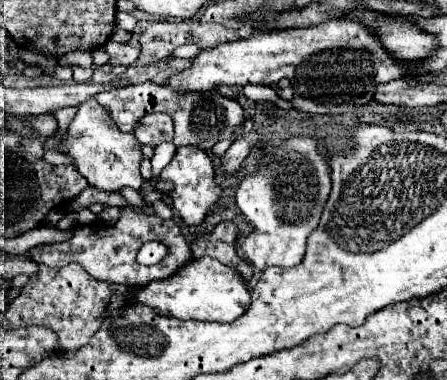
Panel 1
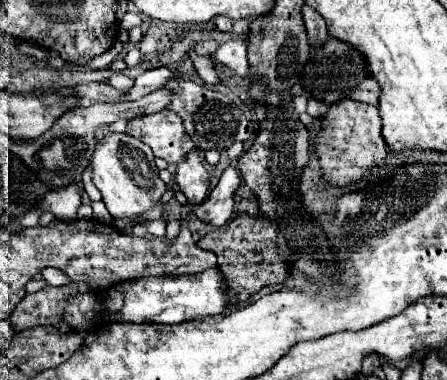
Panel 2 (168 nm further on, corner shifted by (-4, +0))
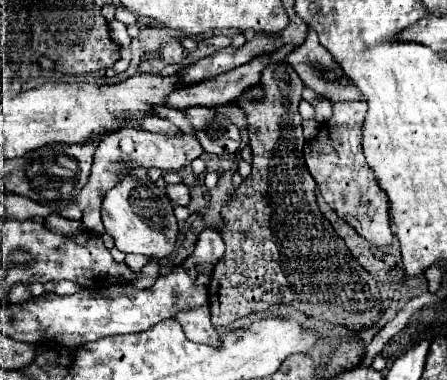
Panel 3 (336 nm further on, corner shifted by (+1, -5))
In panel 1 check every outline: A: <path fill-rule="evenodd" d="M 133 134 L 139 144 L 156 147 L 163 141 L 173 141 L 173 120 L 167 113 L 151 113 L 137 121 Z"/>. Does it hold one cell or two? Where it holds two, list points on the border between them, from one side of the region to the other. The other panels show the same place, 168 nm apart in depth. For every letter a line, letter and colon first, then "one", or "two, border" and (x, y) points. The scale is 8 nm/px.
A: one

